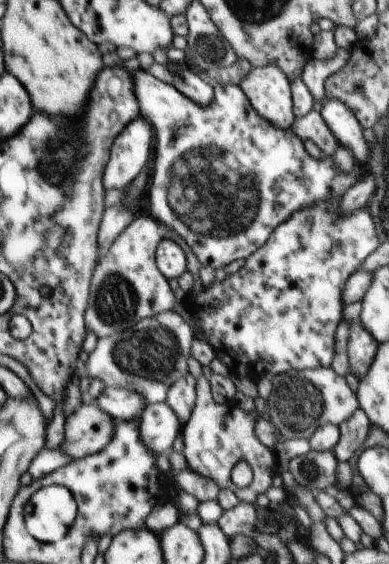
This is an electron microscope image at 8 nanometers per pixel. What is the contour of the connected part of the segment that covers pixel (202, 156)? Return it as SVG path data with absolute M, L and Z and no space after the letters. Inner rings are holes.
M142 68L133 72L135 74L135 93L142 108L142 116L148 118L157 132L157 147L155 148L155 167L152 175L152 183L149 184L146 192L148 202L150 202L150 214L158 222L163 223L172 232L176 233L192 249L196 258L203 266L212 266L219 269L228 266L234 260L248 258L255 250L258 250L268 240L274 229L290 218L296 210L306 208L319 200L331 197L341 197L357 180L360 178L354 169L349 174L339 172L333 163L333 156L324 155L322 160L316 160L304 149L303 140L292 130L279 129L276 125L263 119L250 104L248 97L244 94L240 85L221 85L214 84L213 99L209 105L201 105L191 101L190 98L178 92L174 85L164 83Z

